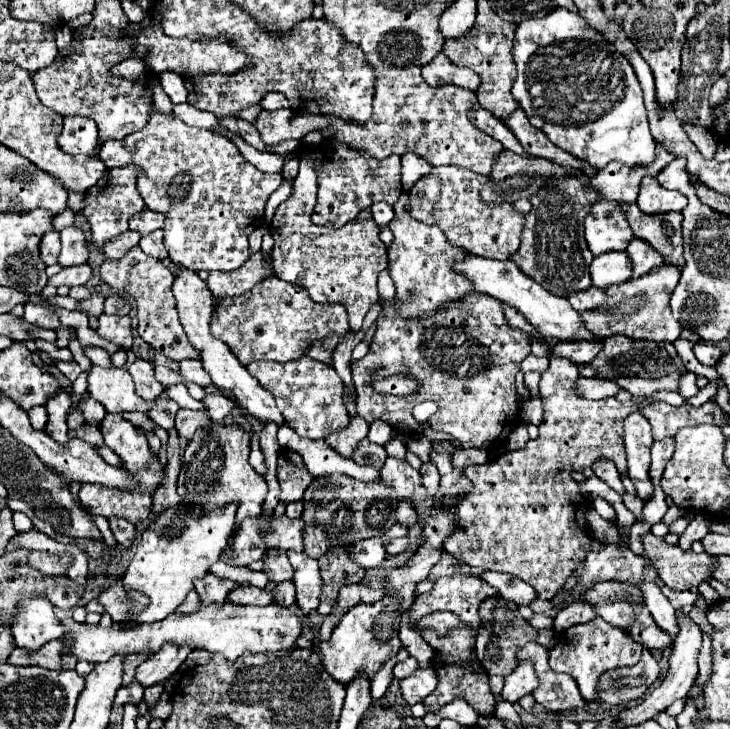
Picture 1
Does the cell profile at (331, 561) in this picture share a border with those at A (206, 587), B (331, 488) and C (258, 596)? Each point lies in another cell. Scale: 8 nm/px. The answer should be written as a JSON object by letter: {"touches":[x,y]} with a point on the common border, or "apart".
{"A":"apart","B":{"touches":[332,547]},"C":"apart"}

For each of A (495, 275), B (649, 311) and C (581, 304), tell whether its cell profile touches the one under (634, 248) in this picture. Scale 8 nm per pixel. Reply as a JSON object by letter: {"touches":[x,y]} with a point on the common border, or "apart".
{"A":"apart","B":{"touches":[647,273]},"C":"apart"}

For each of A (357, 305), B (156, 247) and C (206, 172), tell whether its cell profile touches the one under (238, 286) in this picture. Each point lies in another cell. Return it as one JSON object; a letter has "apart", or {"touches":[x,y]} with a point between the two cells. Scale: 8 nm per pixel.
{"A":{"touches":[270,265]},"B":"apart","C":{"touches":[231,270]}}

